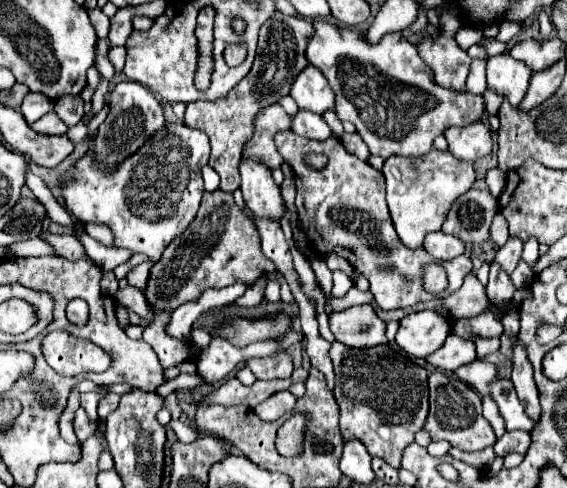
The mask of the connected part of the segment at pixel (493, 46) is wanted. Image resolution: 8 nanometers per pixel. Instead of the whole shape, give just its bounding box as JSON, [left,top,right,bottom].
[481,38,509,58]

